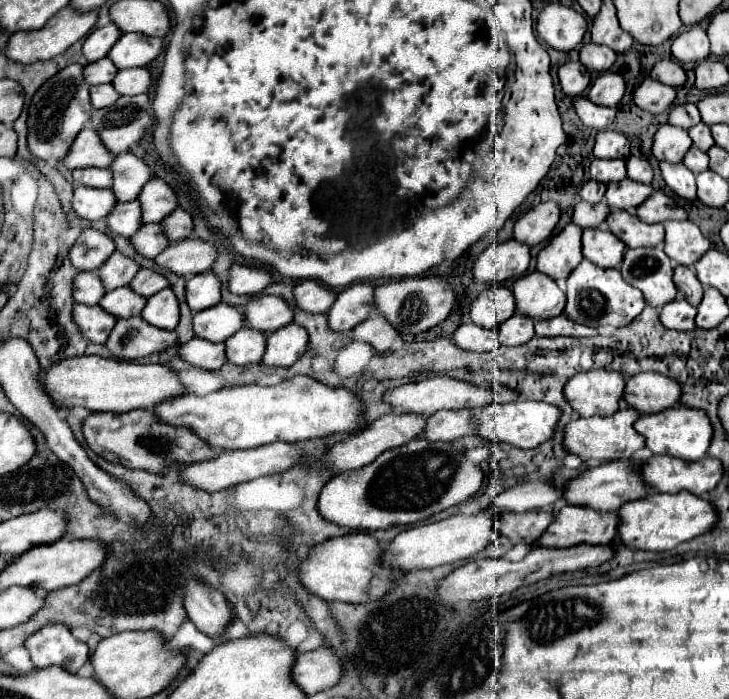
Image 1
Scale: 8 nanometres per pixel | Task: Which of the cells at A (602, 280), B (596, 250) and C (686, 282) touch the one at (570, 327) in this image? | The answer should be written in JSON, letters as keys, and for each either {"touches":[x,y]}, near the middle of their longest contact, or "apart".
{"A":{"touches":[570,319]},"B":"apart","C":"apart"}

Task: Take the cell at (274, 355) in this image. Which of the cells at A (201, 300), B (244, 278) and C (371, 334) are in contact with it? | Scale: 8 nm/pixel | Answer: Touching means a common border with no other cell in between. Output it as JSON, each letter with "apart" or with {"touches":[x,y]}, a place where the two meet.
{"A":"apart","B":"apart","C":"apart"}

